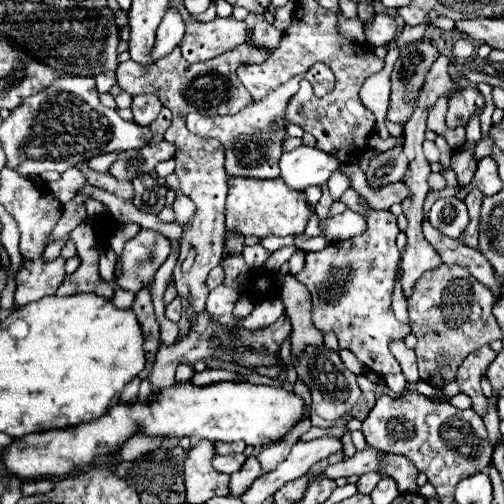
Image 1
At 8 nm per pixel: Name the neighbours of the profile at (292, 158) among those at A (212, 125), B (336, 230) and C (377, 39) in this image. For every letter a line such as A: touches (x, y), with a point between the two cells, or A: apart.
A: touches (278, 164)
B: apart
C: apart

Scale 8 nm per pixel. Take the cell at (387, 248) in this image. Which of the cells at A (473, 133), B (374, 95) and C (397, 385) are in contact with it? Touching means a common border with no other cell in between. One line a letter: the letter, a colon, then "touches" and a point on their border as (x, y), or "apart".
A: apart
B: apart
C: touches (391, 374)

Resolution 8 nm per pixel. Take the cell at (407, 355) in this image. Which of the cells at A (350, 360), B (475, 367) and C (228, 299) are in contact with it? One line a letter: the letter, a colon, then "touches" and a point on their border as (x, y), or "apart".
A: apart
B: apart
C: apart

